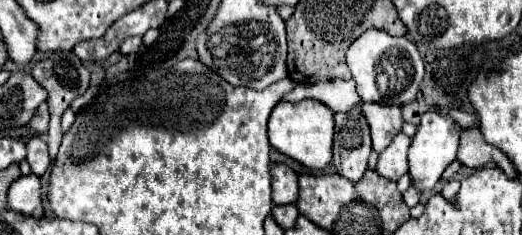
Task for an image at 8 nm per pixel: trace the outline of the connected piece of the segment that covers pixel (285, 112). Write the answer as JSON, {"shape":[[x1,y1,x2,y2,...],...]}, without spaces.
{"shape":[[303,99,299,103,279,101,269,117,271,147,307,169,325,169,331,163,333,133,333,111,315,99]]}

